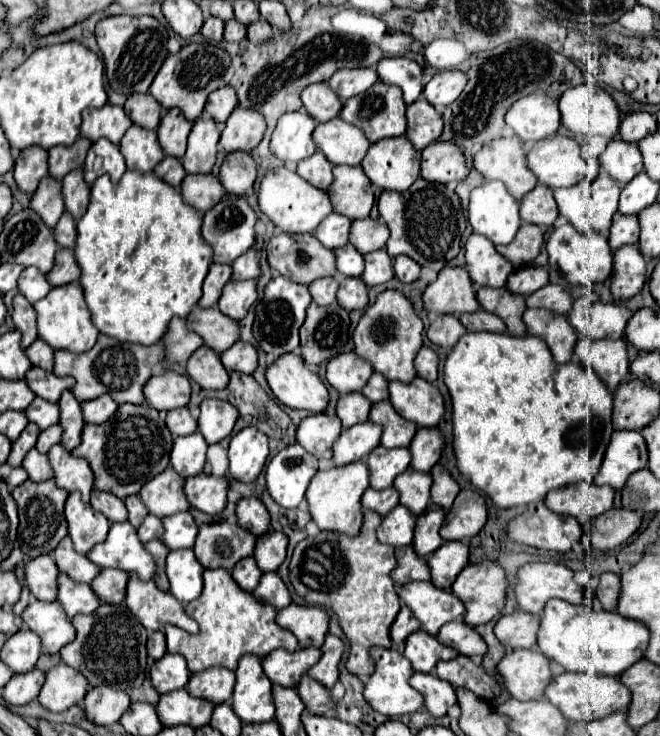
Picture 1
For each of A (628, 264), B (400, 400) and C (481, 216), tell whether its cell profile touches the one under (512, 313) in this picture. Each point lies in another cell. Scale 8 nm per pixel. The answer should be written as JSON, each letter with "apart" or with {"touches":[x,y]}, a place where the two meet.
{"A":"apart","B":"apart","C":"apart"}

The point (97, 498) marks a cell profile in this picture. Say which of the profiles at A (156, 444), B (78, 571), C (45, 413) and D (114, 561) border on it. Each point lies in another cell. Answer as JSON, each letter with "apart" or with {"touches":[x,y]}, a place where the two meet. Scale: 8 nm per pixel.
{"A":{"touches":[109,492]},"B":"apart","C":"apart","D":{"touches":[118,521]}}

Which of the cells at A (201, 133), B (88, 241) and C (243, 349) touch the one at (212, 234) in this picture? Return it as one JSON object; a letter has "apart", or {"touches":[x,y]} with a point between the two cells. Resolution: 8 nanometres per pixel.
{"A":"apart","B":{"touches":[204,240]},"C":"apart"}

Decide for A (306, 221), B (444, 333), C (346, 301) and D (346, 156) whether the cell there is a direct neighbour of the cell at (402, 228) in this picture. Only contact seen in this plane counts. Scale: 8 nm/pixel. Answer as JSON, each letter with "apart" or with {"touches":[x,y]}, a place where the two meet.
{"A":"apart","B":"apart","C":"apart","D":"apart"}

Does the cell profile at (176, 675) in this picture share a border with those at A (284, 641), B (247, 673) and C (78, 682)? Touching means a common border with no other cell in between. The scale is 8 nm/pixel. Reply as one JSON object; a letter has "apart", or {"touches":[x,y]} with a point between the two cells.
{"A":{"touches":[182,657]},"B":"apart","C":"apart"}

